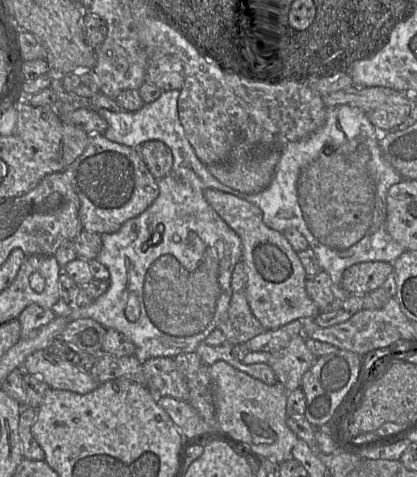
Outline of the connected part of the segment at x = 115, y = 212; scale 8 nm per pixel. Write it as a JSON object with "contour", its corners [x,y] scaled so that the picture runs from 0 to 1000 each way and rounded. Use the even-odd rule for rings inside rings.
{"contour":[[[213,281],[201,319],[151,358],[189,419],[189,459],[211,486],[281,486],[314,457],[343,447],[381,409],[379,377],[341,333],[333,310],[259,294],[247,281]]]}

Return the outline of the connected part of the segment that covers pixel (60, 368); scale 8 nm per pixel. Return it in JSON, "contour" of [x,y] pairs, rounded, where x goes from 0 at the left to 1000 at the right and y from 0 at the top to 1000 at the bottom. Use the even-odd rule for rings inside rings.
{"contour":[[[91,734],[62,748],[60,784],[98,792],[122,816],[209,826],[237,809],[237,799],[216,782],[187,774],[170,759],[149,755],[110,734]]]}

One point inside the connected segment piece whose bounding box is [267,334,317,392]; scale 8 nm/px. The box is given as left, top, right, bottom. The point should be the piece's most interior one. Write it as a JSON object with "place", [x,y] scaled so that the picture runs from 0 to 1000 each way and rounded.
{"place":[693,763]}

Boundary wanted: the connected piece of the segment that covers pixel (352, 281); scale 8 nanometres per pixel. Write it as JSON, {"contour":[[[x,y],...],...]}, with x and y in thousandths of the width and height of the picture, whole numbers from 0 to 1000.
{"contour":[[[885,547],[835,560],[820,577],[820,602],[839,618],[878,618],[914,602],[938,574],[942,551]]]}

